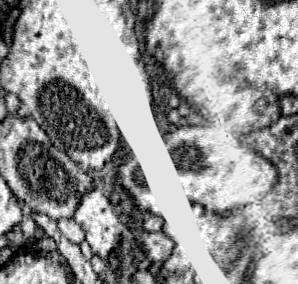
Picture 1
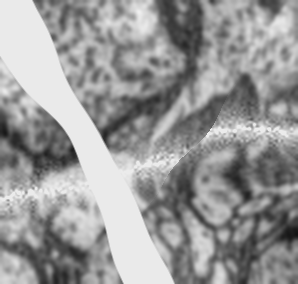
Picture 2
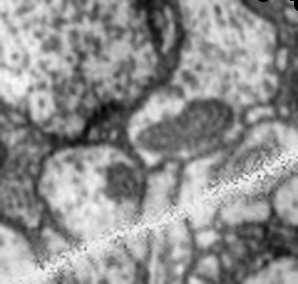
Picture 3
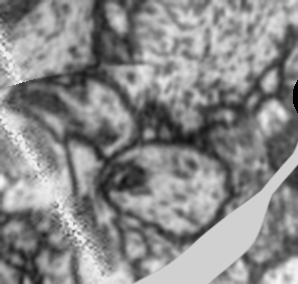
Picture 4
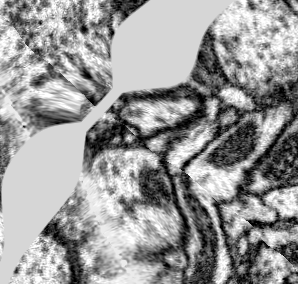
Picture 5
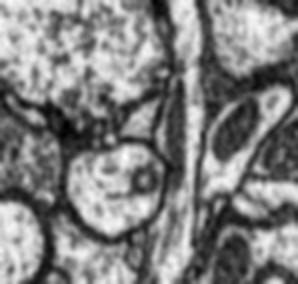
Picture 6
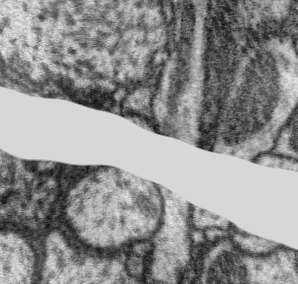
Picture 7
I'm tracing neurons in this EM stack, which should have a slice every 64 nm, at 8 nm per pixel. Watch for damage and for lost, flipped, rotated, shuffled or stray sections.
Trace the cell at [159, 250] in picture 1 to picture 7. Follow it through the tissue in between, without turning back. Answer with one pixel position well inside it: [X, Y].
[136, 265]

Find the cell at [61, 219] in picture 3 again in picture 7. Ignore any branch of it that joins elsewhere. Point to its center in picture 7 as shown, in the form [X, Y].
[116, 206]

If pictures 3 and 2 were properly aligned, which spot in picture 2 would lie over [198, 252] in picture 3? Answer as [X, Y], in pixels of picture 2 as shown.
[223, 239]

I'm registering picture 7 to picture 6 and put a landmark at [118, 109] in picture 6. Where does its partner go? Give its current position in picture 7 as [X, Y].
[125, 88]

